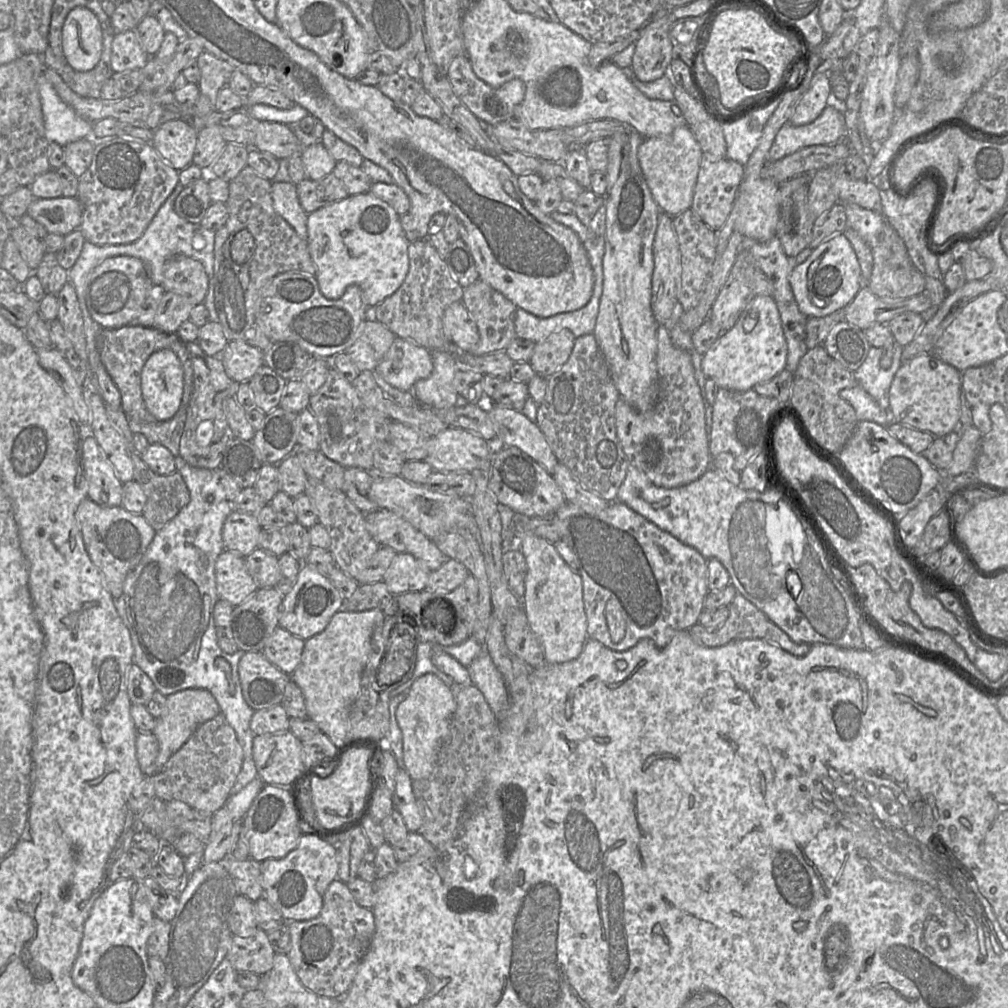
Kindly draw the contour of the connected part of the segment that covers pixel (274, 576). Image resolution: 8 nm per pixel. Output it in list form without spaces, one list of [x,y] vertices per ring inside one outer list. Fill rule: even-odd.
[[[257,548],[245,557],[245,562],[258,588],[274,588],[279,582],[278,556]]]

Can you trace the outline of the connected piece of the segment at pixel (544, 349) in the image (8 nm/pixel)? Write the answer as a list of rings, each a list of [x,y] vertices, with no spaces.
[[[566,329],[554,332],[545,340],[536,343],[528,363],[537,375],[547,378],[567,362],[576,339],[575,335]]]

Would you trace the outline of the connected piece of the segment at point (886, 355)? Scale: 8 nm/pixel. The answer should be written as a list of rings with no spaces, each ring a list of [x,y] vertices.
[[[896,343],[887,347],[872,347],[865,361],[854,371],[858,386],[865,390],[882,409],[889,410],[889,388],[903,363],[902,349]]]

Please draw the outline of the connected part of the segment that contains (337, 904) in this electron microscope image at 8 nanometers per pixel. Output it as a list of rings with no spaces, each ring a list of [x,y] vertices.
[[[336,879],[327,888],[322,910],[316,918],[287,924],[291,938],[287,955],[301,983],[318,995],[341,999],[349,990],[373,939],[372,909],[360,906],[347,883]]]

